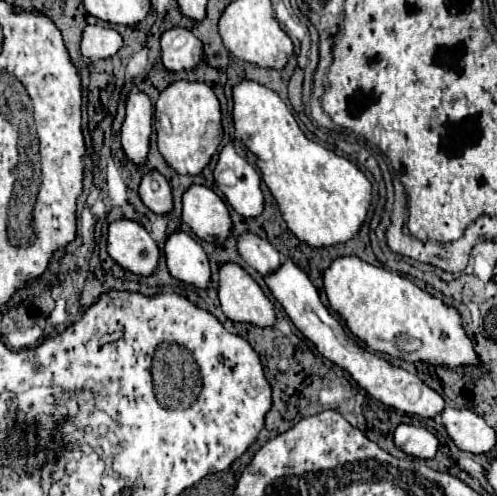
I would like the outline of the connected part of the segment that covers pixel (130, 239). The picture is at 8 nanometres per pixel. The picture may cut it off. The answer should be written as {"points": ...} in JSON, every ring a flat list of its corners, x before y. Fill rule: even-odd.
{"points":[[121,219,109,225,107,253,123,269,143,277,153,275,161,259,161,251,151,233,129,219]]}

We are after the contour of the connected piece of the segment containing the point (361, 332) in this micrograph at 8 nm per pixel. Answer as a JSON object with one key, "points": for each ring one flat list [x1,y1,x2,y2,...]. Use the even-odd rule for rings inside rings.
{"points":[[341,257,325,271,323,283,331,307,347,321,351,333,365,341,369,349,391,357,403,357,405,361,423,361,447,369,457,369,461,365,481,367,481,359,463,329,459,311,453,305,443,303,443,299,419,289,403,275,369,265,359,257],[399,333,409,333,411,337,421,339,423,347,415,353,399,355,395,345]]}

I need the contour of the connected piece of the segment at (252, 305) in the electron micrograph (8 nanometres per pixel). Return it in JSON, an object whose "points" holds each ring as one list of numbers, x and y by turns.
{"points":[[227,263,219,269,219,301,221,311,231,321,257,327,277,325,273,301,263,293,255,279,235,263]]}

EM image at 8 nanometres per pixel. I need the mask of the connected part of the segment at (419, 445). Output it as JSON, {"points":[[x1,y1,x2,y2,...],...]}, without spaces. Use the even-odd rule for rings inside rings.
{"points":[[399,425,395,429,395,445,407,455,433,459,439,451,439,439,423,427,415,425]]}

